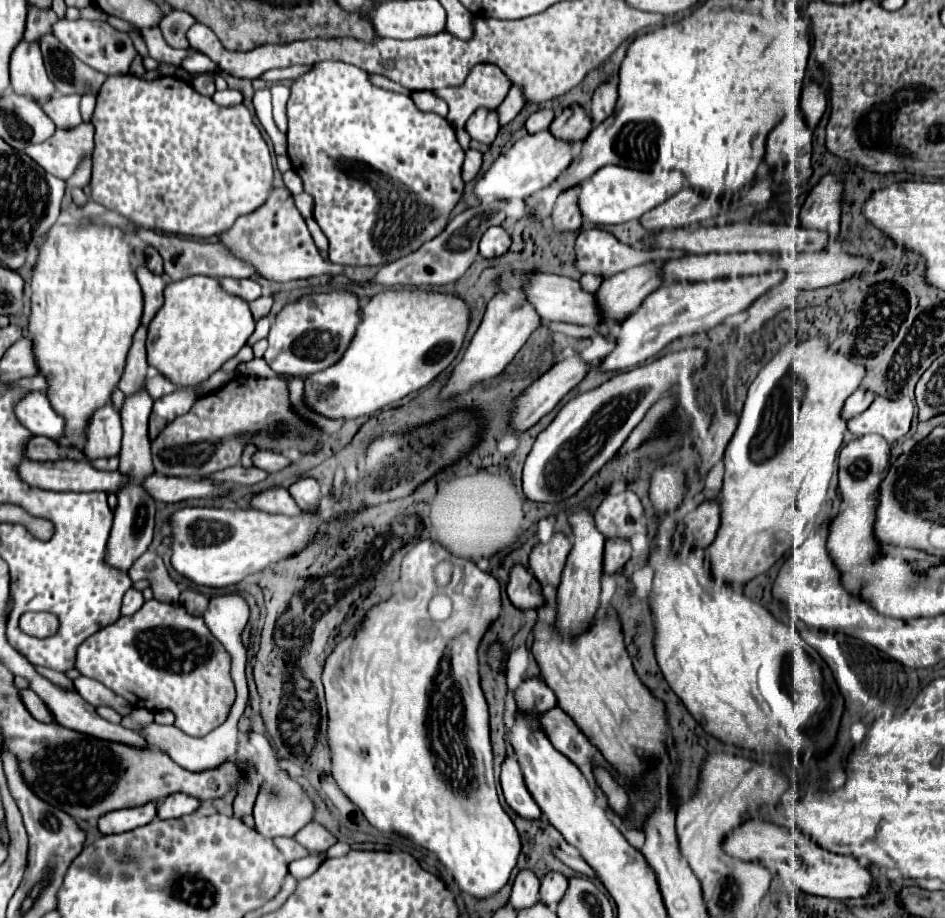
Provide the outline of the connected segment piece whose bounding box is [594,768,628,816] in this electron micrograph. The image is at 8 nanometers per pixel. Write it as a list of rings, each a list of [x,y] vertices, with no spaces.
[[[602,768],[594,772],[594,778],[596,778],[600,790],[606,794],[610,808],[624,816],[624,814],[628,812],[628,796],[626,796],[624,788],[618,786],[618,784],[612,780],[612,776],[610,776],[606,770],[602,770]]]

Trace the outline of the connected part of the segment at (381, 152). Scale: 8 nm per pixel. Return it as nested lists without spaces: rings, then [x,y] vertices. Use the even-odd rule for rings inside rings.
[[[338,60],[318,62],[292,82],[288,158],[304,182],[304,192],[314,196],[314,220],[330,242],[330,262],[344,266],[388,264],[418,250],[444,230],[448,214],[464,190],[460,178],[464,150],[446,118],[422,112],[410,94],[380,88],[370,82],[368,72]]]

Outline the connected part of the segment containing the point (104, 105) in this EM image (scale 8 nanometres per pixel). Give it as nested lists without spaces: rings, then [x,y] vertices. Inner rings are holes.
[[[132,74],[124,76],[108,76],[108,80],[102,84],[98,92],[98,102],[96,110],[92,116],[92,124],[96,128],[94,136],[94,170],[92,170],[92,182],[90,182],[90,192],[92,200],[106,206],[108,210],[120,212],[128,220],[142,224],[152,230],[162,230],[178,236],[194,236],[194,238],[210,238],[220,232],[226,232],[238,216],[244,216],[248,212],[254,212],[260,208],[260,204],[266,204],[272,188],[274,188],[274,168],[270,162],[270,150],[260,134],[260,130],[254,124],[254,118],[250,110],[244,104],[236,106],[218,106],[210,96],[198,94],[190,82],[180,80],[176,76],[160,76],[156,80],[144,80]]]

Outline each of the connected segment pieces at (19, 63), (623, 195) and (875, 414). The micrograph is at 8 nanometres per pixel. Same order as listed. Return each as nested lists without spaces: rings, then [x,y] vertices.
[[[22,38],[20,44],[16,44],[12,50],[10,82],[14,92],[32,96],[38,102],[46,102],[54,94],[54,84],[46,74],[40,46],[36,42]]]
[[[604,166],[578,186],[578,208],[582,218],[592,224],[624,224],[638,220],[644,212],[656,208],[682,188],[680,172],[638,172],[622,166]]]
[[[900,396],[898,400],[876,398],[868,410],[848,422],[848,430],[854,436],[878,434],[888,444],[894,444],[906,432],[910,432],[914,418],[914,402],[908,396]]]

